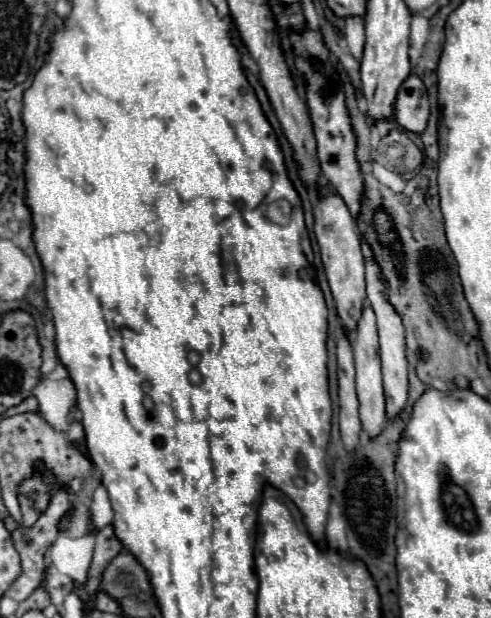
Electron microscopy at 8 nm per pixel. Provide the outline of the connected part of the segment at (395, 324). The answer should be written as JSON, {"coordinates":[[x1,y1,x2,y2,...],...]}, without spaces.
{"coordinates":[[362,243,362,253,366,259,366,293,368,301,376,313,378,319,378,335,380,335,380,359,382,359,382,375,384,375,384,395,386,395,386,417,394,419,398,417,408,401,408,365,404,355,404,327,398,317,398,313,392,309,384,295,384,283,380,279,380,269,372,261,372,251,366,243]]}

